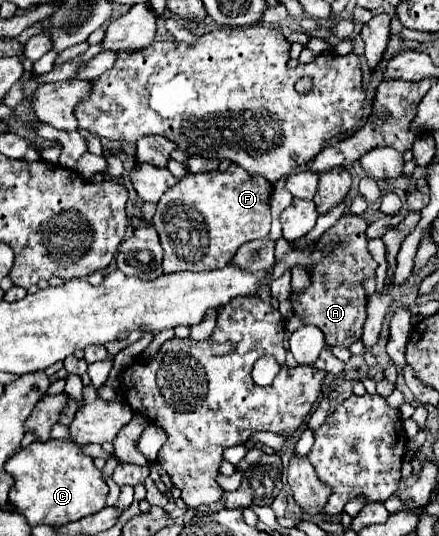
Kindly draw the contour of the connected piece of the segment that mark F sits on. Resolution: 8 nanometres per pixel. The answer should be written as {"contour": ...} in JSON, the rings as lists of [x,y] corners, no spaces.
{"contour":[[[232,164],[226,172],[190,174],[168,188],[158,202],[152,218],[164,248],[164,274],[172,272],[210,272],[224,268],[236,254],[238,246],[248,240],[270,234],[270,198],[274,186],[262,176],[252,176]]]}

